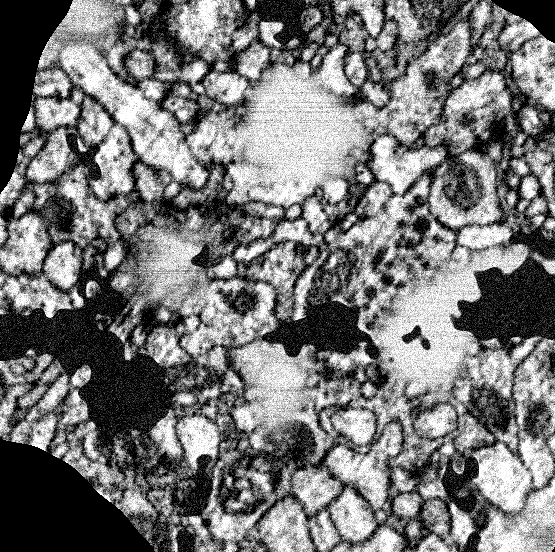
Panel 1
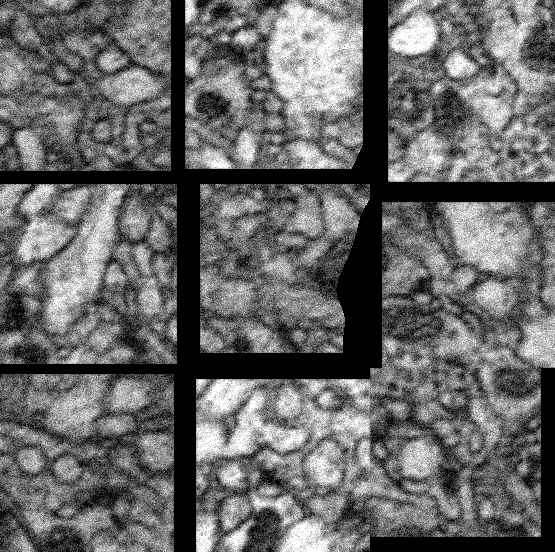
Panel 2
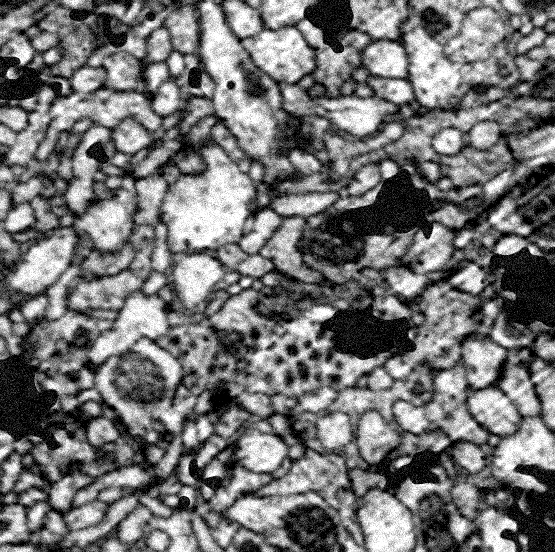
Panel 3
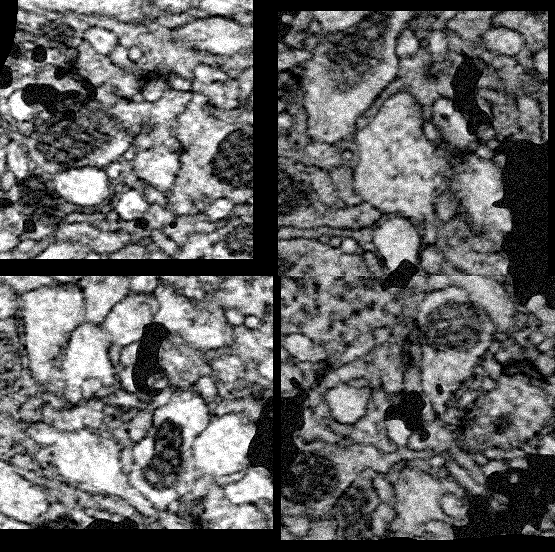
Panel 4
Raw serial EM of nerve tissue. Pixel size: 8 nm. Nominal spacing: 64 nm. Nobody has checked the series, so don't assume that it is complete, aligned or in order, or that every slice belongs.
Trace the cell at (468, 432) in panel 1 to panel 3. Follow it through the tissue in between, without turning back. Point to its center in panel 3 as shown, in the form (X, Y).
(362, 480)

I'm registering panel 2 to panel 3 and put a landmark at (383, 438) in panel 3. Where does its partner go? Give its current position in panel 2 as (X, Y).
(321, 459)

